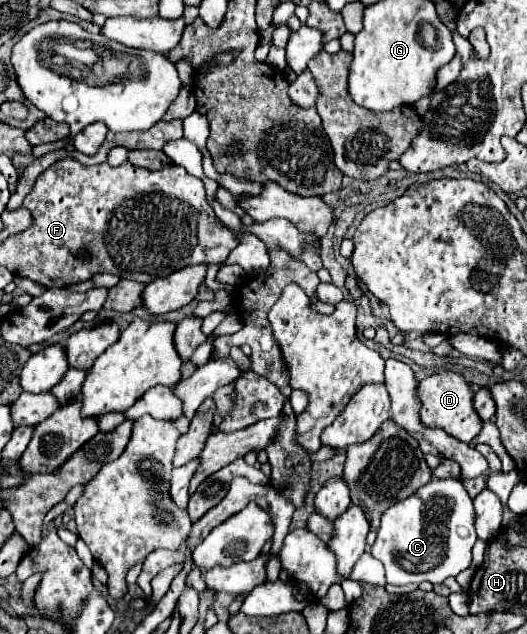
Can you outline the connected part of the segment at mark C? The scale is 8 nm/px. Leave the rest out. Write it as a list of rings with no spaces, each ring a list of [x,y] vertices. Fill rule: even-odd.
[[[433,479],[429,485],[423,485],[411,497],[399,501],[399,505],[391,505],[391,509],[383,513],[371,555],[385,565],[387,583],[391,585],[421,581],[437,585],[447,577],[457,577],[471,565],[475,541],[475,509],[461,481]]]

